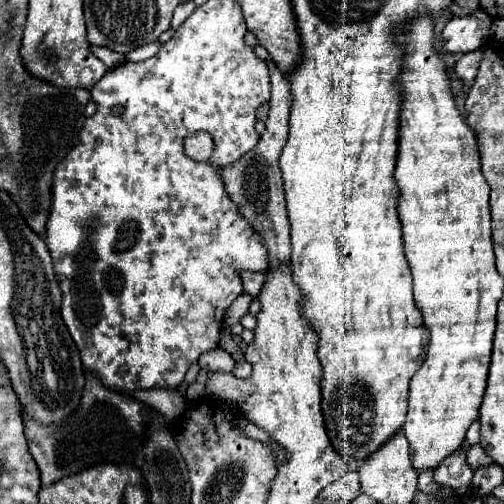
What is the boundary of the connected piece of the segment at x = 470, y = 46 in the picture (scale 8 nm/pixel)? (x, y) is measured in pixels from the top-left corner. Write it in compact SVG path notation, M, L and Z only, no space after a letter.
M485 12L451 18L441 32L443 50L449 54L467 54L481 48L489 38L491 22Z

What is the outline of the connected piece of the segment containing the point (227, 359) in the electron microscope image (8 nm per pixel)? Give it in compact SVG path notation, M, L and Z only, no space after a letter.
M215 348L211 352L205 352L201 358L199 358L199 366L205 370L205 372L233 372L237 362L233 360L233 356L221 348Z

